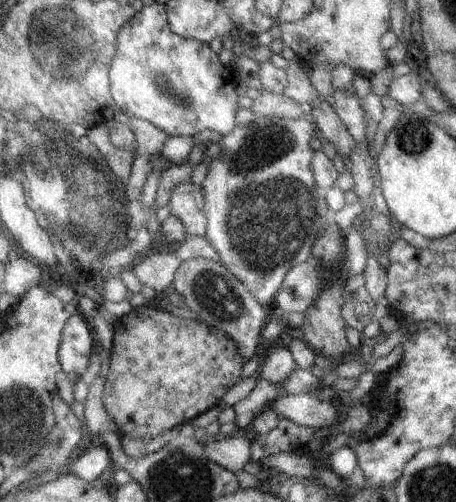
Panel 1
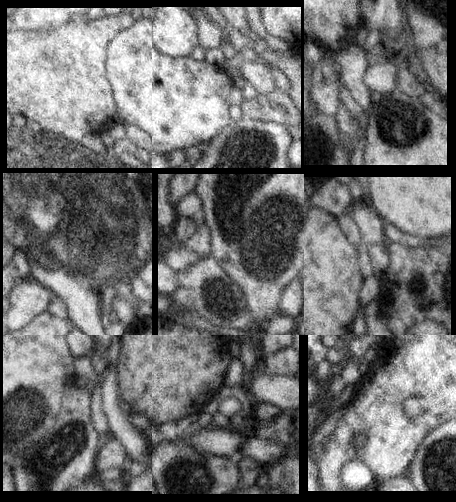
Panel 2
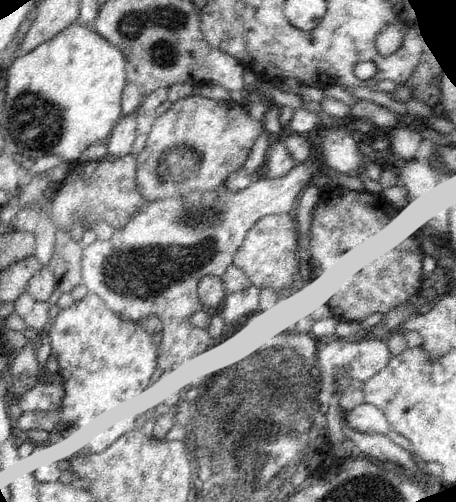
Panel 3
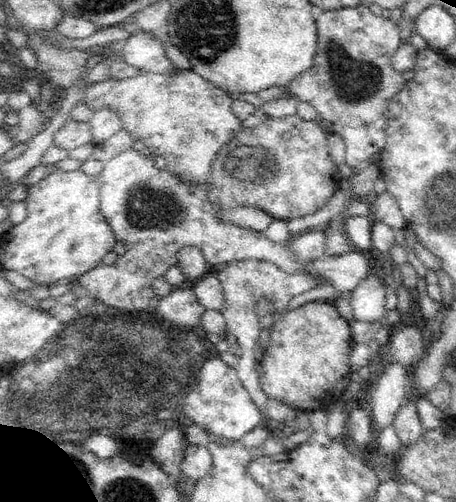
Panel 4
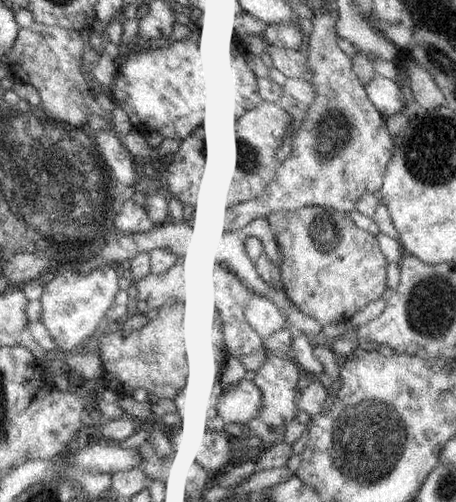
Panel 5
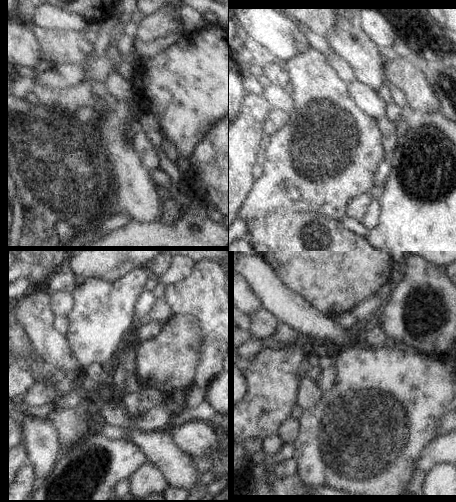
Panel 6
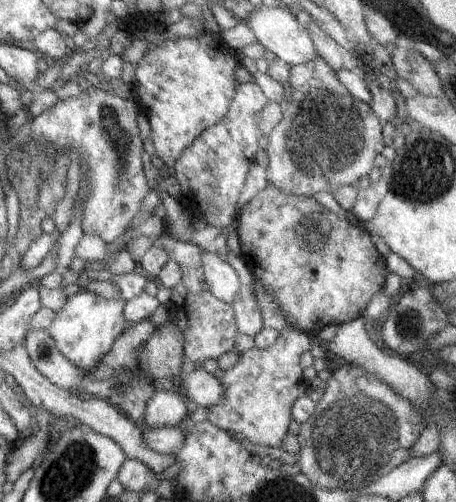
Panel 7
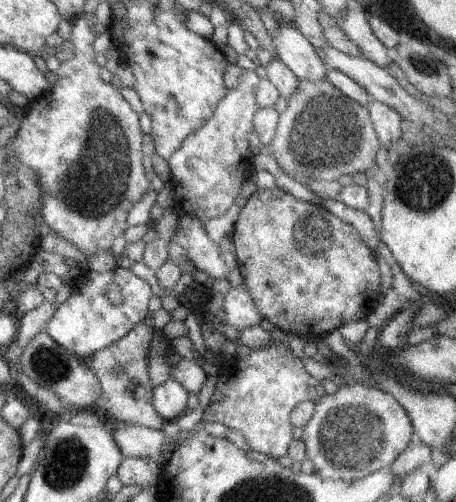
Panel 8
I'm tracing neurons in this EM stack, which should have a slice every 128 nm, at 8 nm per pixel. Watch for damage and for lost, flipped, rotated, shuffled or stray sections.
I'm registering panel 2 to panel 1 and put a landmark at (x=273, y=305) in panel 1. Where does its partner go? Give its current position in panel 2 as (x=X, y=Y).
(x=281, y=308)

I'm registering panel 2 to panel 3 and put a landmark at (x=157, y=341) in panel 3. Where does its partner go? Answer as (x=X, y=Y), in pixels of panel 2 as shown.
(x=165, y=156)

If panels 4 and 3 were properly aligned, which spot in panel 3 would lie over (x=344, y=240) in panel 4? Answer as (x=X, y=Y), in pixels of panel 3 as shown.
(x=289, y=147)

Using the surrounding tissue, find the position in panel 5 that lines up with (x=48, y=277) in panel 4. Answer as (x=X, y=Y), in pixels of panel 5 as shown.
(x=124, y=94)

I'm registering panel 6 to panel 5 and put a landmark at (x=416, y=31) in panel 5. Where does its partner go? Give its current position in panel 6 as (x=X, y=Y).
(x=403, y=39)

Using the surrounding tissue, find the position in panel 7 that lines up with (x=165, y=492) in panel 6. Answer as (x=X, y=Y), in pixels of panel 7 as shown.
(x=156, y=495)

